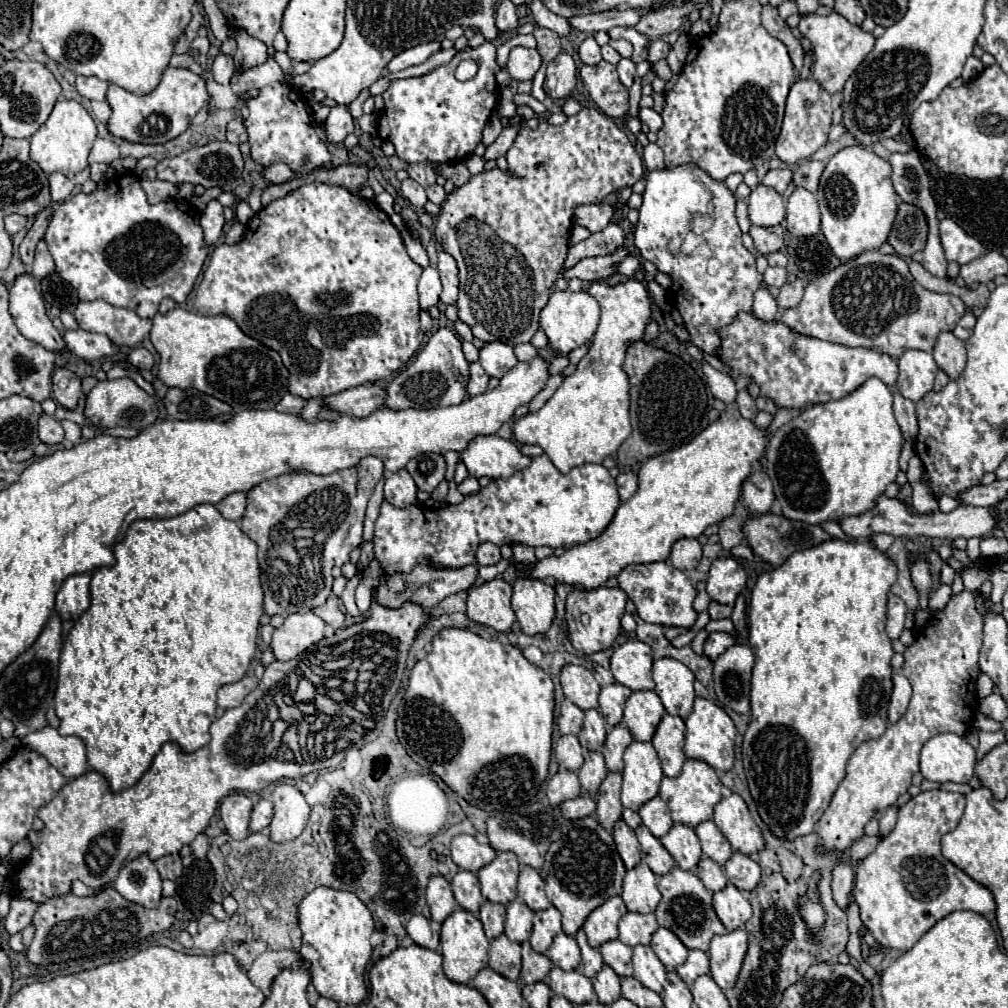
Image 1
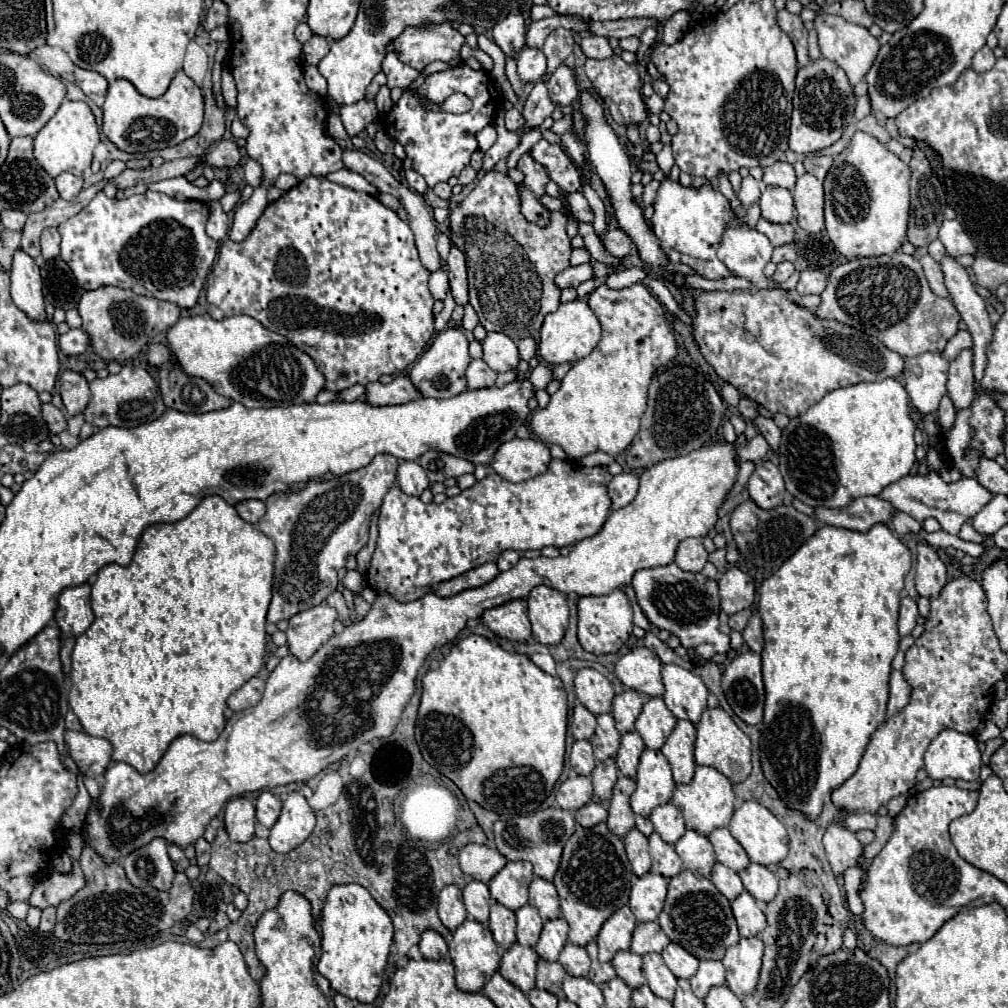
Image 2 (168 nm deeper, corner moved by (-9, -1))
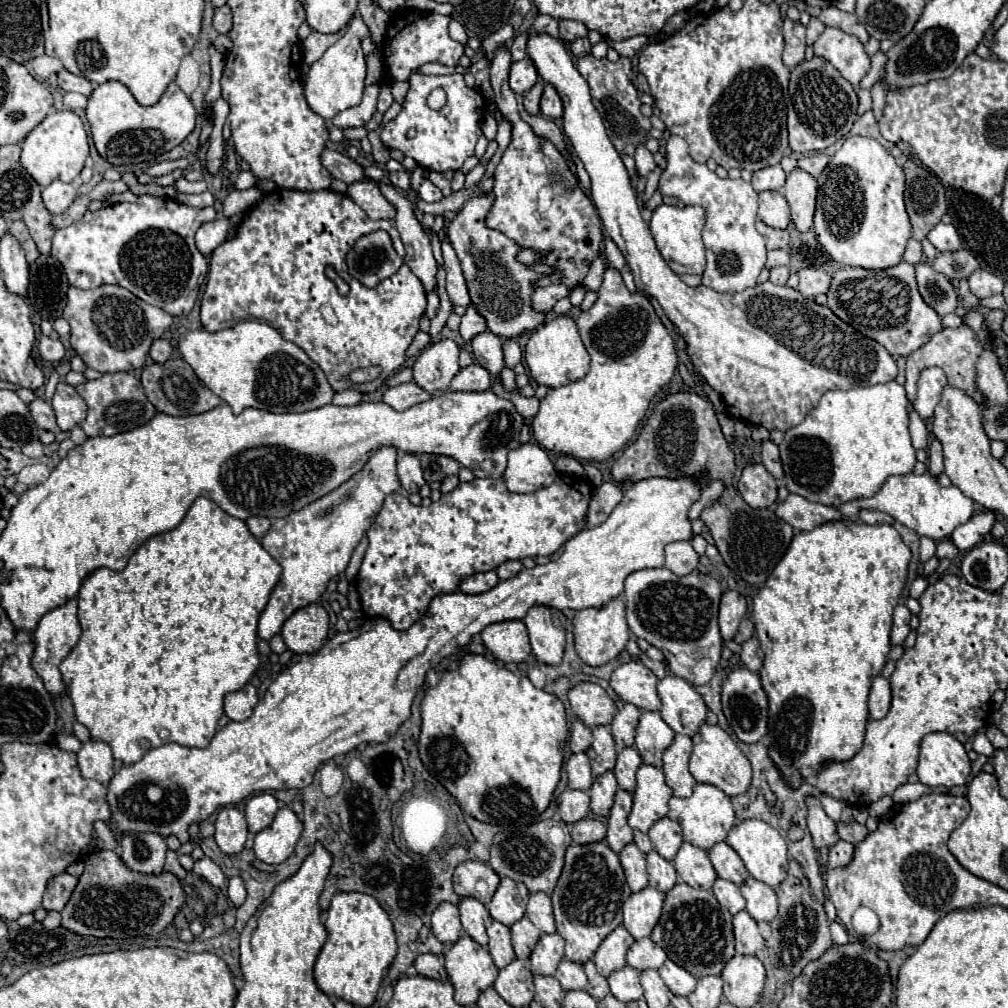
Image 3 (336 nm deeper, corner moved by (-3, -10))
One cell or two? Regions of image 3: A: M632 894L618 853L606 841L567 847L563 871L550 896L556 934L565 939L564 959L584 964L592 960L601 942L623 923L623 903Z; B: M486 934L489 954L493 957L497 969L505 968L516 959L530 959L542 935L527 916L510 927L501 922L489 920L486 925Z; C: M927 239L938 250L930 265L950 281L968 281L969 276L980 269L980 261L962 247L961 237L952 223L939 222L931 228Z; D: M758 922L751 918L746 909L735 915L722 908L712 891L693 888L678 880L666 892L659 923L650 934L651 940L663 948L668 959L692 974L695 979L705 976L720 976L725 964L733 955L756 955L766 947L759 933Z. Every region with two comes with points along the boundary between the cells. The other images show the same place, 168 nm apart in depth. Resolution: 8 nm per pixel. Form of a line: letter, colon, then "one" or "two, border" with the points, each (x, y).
A: one
B: two, border (510, 927), (511, 945), (516, 958)
C: two, border (961, 247), (952, 251), (937, 251)
D: two, border (733, 915), (731, 922), (736, 952)

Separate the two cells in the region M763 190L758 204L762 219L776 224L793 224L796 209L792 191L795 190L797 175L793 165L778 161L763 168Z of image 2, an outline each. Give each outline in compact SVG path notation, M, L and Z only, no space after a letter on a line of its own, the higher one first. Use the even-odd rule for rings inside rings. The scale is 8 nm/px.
M778 161L778 163L771 164L770 167L764 167L763 171L763 186L782 187L789 190L789 192L795 190L798 177L795 175L795 169L792 164Z
M763 186L758 199L762 219L776 224L793 224L796 209L792 192L782 187Z

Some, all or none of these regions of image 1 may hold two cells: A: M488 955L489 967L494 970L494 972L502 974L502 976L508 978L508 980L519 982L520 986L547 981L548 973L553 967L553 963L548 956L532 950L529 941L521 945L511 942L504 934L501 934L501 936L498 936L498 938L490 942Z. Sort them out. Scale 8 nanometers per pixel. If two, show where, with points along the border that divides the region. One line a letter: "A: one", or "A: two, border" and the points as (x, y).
A: two, border (521, 945), (521, 968), (518, 981)

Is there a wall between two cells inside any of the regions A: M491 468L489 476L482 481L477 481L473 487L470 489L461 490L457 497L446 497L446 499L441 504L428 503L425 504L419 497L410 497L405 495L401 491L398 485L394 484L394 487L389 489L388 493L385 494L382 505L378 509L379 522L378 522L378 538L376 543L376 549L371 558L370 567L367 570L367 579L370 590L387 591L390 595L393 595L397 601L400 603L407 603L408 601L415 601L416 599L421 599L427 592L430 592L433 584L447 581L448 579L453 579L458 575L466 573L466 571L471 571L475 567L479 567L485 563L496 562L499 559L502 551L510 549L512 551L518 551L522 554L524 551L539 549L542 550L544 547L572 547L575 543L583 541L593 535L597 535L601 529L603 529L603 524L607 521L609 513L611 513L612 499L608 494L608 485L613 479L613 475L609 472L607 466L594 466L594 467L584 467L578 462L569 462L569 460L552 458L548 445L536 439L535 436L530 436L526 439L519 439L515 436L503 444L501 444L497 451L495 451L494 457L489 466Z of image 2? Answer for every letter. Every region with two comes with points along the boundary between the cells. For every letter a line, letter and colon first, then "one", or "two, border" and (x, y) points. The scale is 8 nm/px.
A: two, border (551, 457), (547, 468), (543, 472), (520, 482), (511, 482), (494, 472), (491, 468)

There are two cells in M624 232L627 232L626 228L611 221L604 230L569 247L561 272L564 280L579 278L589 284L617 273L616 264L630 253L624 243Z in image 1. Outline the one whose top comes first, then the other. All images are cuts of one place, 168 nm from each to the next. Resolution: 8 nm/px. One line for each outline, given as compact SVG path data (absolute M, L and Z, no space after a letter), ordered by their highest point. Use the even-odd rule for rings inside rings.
M609 222L604 230L590 234L589 238L582 240L579 244L569 247L564 269L575 266L581 258L601 257L613 254L618 248L625 246L624 232L626 228L614 222Z
M626 246L618 248L613 254L601 257L581 258L581 260L567 269L563 269L561 275L564 280L570 281L571 278L579 278L585 284L596 281L603 281L616 271L616 264L628 256L630 250Z

